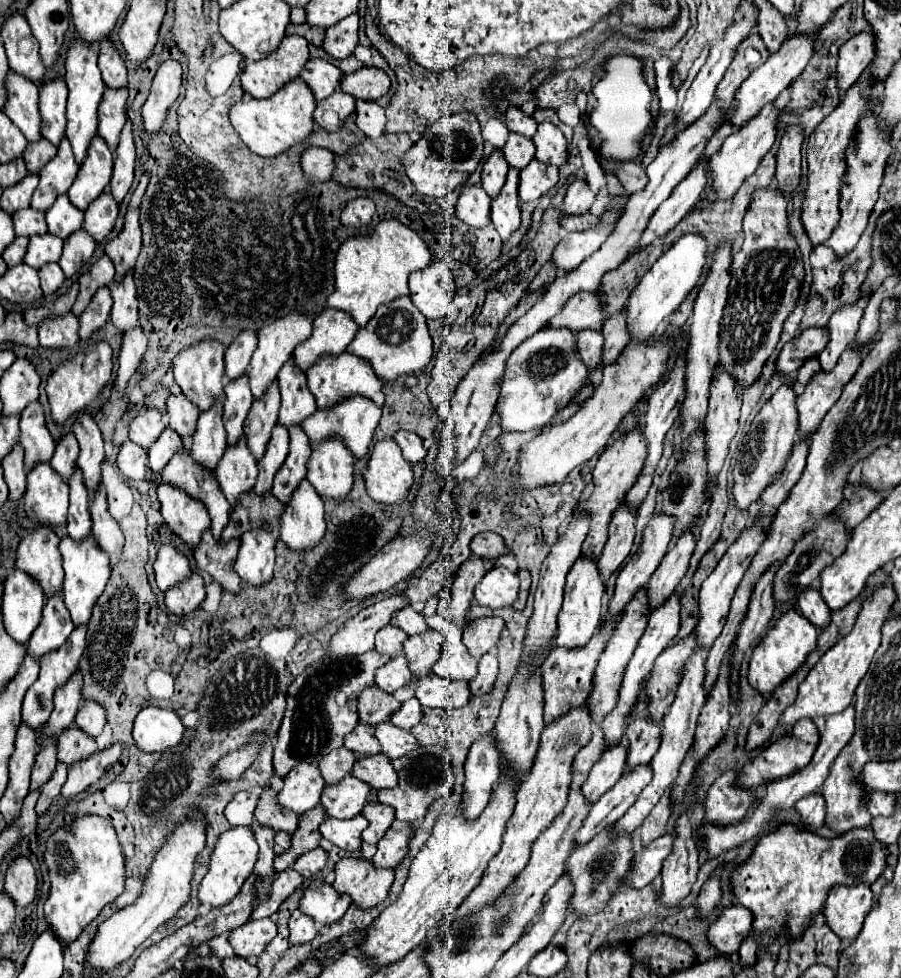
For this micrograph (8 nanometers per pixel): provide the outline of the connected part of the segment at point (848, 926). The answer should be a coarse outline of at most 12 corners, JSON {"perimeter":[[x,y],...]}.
{"perimeter":[[831,888],[823,914],[853,942],[875,906],[871,888]]}

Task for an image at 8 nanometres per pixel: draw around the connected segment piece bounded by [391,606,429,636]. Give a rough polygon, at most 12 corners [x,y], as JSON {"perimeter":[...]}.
{"perimeter":[[405,606],[391,620],[409,636],[421,634],[429,626],[411,606]]}

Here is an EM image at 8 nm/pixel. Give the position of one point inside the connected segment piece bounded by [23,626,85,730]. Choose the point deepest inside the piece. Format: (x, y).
(57, 668)

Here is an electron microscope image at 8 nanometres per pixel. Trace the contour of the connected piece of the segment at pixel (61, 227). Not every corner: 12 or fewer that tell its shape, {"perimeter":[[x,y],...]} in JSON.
{"perimeter":[[67,196],[45,212],[49,232],[61,240],[83,228],[83,212]]}

